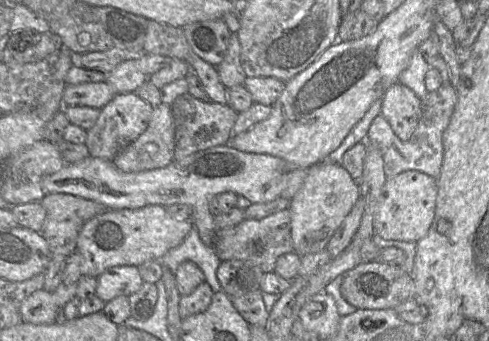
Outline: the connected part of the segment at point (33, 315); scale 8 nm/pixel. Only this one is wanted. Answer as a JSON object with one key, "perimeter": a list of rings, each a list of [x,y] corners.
{"perimeter":[[[38,290],[26,297],[20,307],[23,322],[39,325],[51,324],[60,320],[59,309],[54,294]]]}

